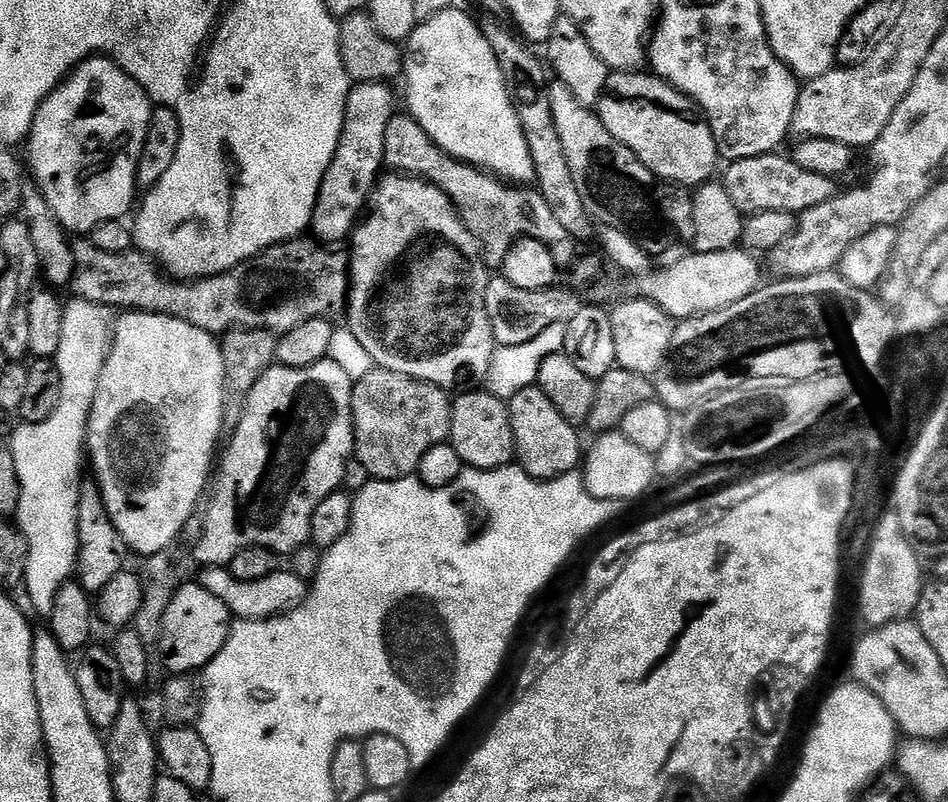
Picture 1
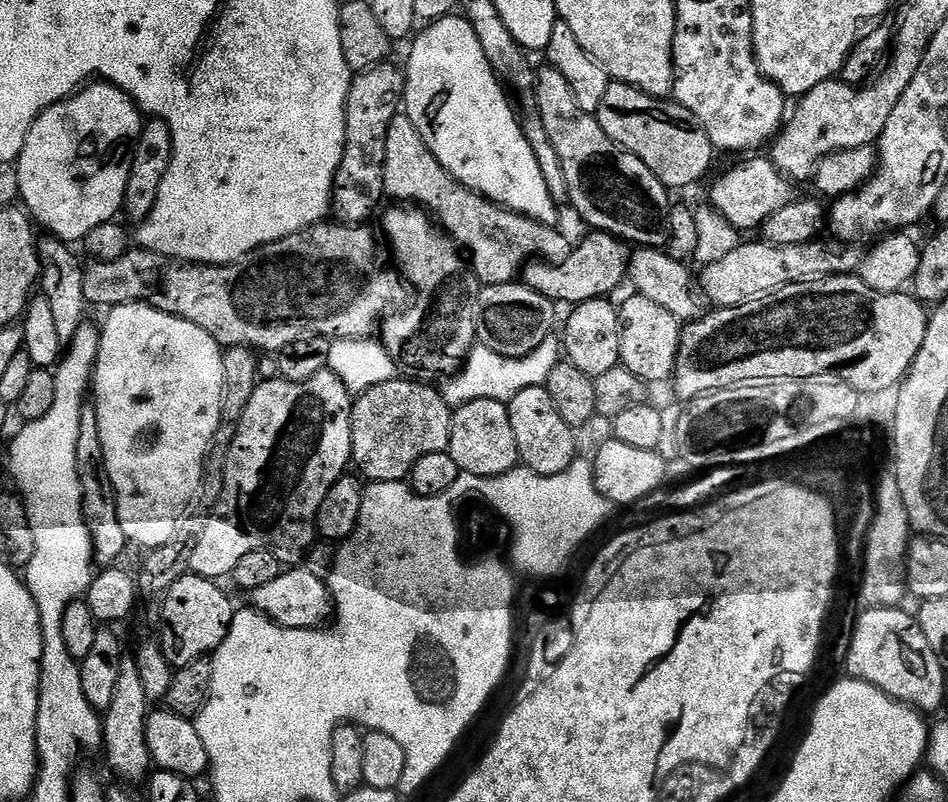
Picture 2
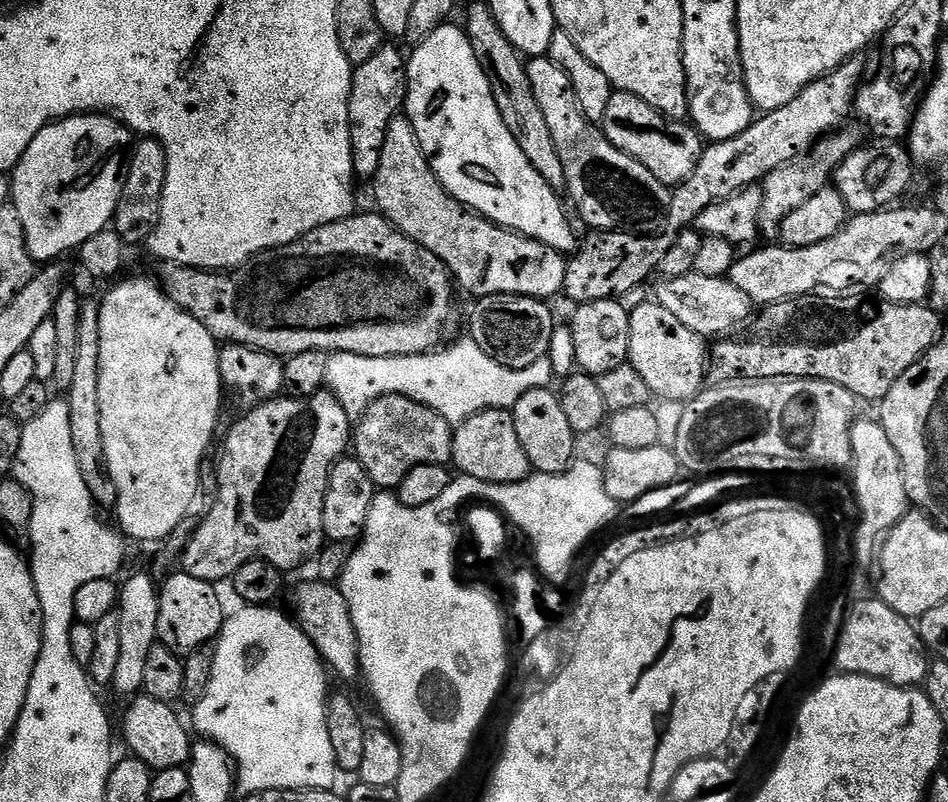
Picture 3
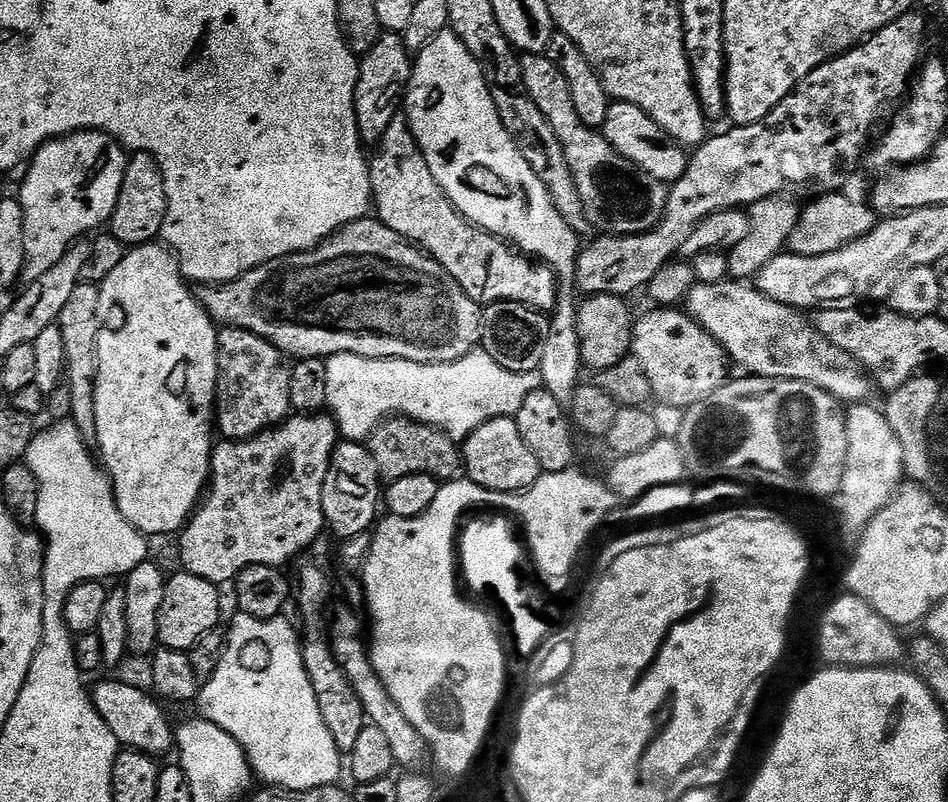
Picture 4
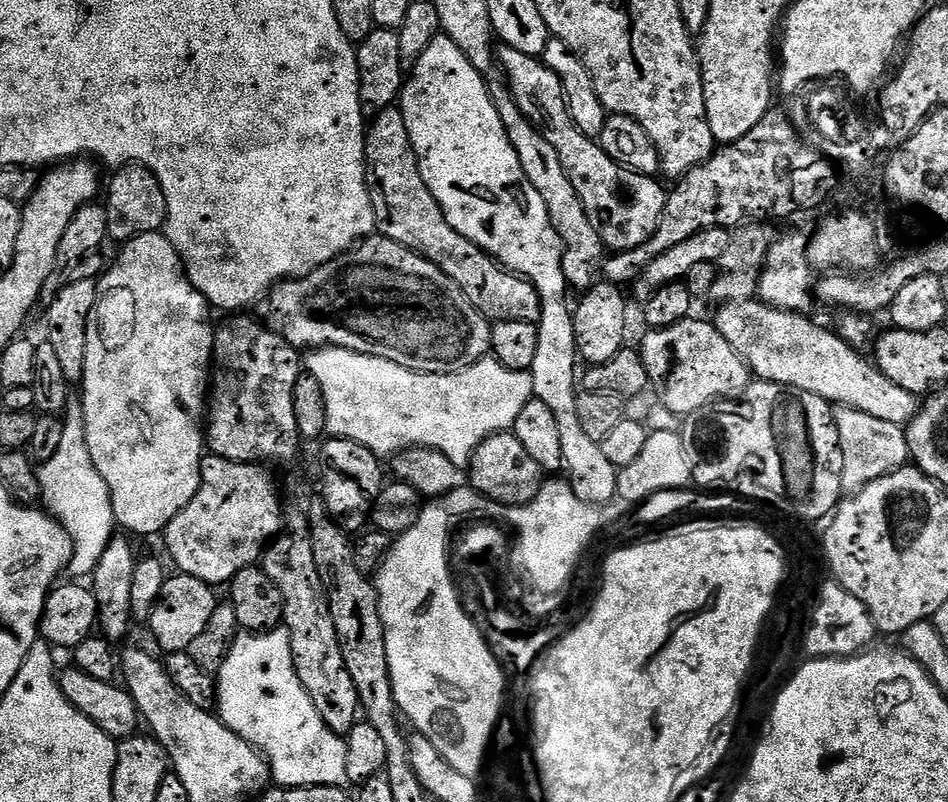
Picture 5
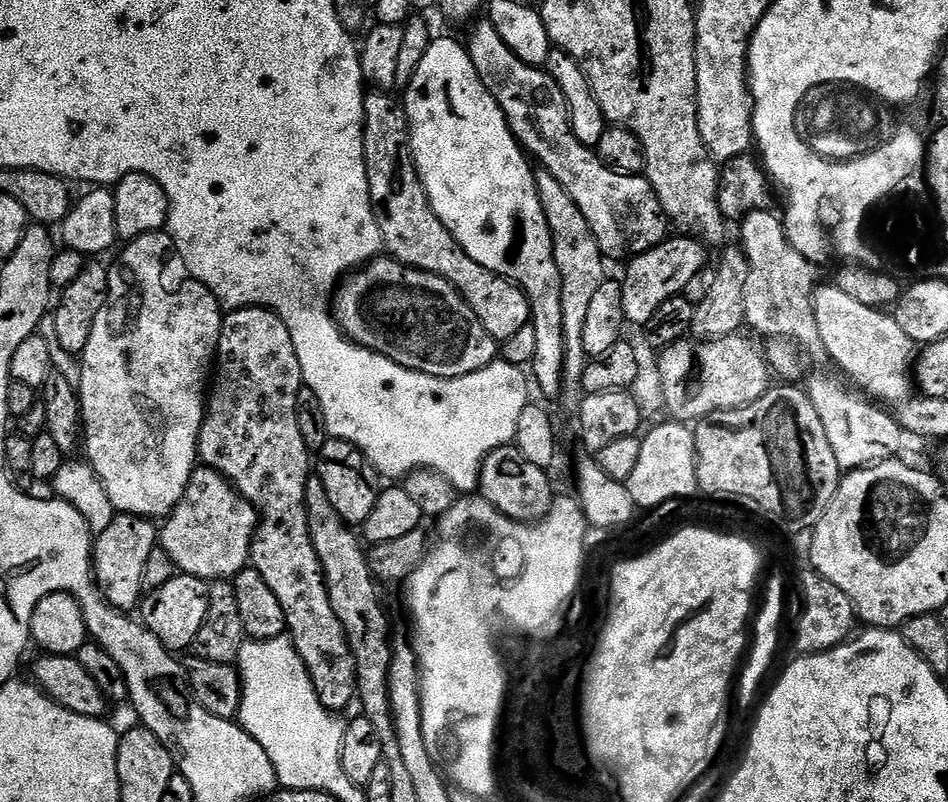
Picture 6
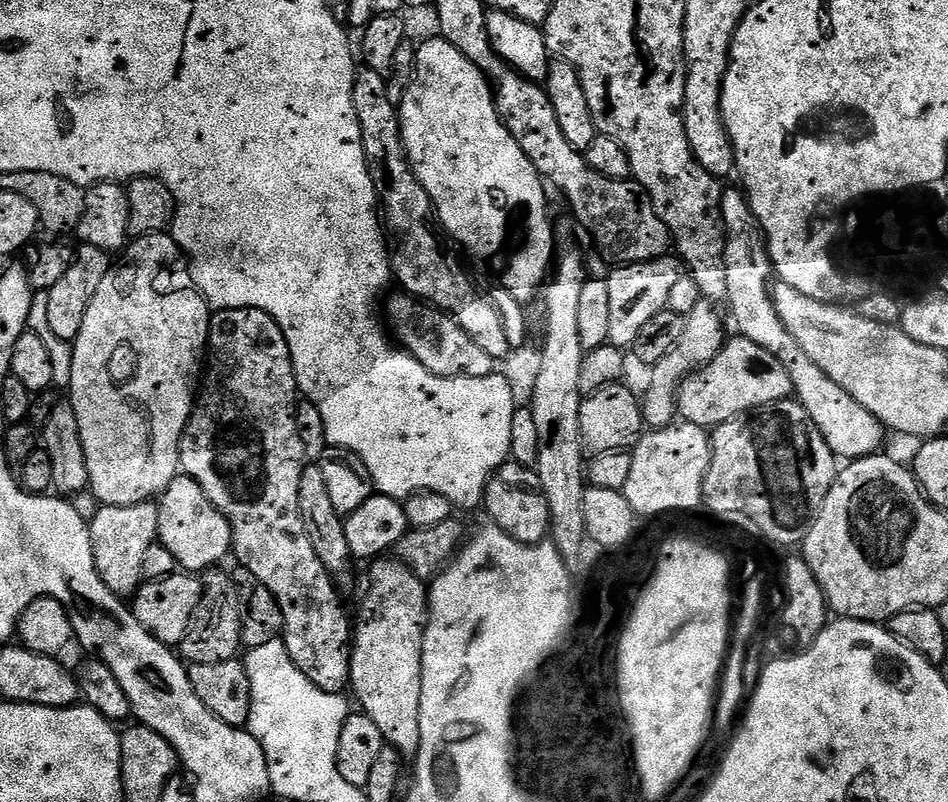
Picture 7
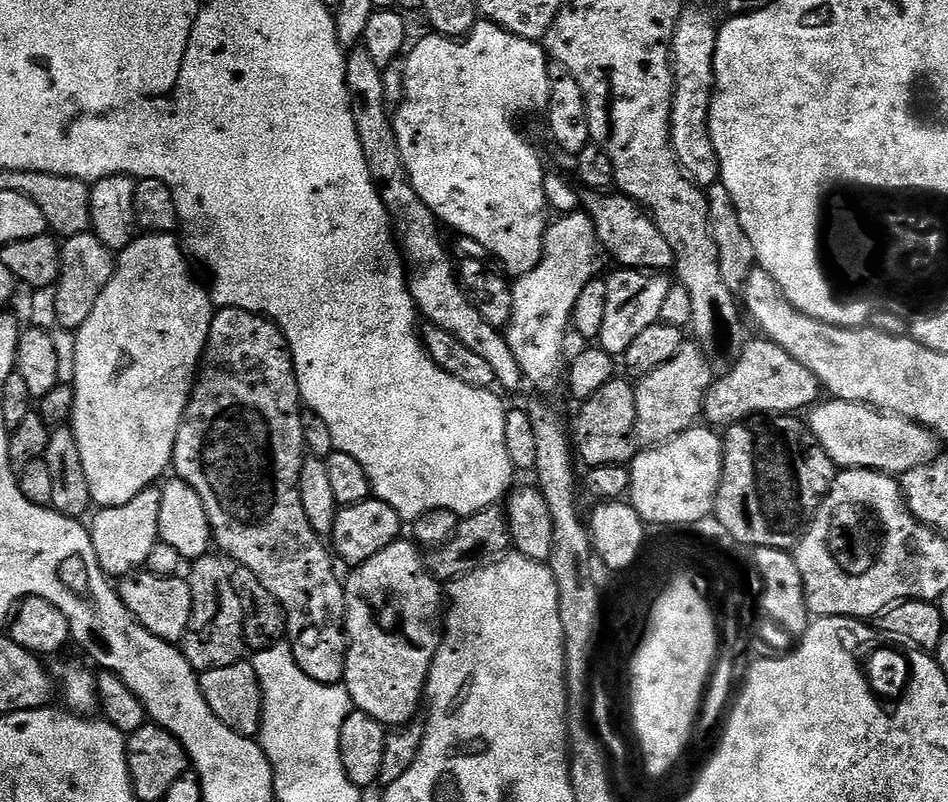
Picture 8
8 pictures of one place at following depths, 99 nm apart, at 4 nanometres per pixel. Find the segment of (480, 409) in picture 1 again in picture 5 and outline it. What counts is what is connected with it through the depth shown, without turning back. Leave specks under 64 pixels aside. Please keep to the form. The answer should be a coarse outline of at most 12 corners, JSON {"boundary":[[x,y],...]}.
{"boundary":[[511,430],[474,450],[471,487],[529,504],[546,482]]}

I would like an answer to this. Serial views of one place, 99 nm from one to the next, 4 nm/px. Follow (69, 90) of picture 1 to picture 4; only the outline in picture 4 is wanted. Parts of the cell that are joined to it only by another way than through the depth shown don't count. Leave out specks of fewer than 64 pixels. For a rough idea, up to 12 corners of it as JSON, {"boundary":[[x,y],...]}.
{"boundary":[[91,130],[36,151],[25,281],[111,221],[129,153]]}

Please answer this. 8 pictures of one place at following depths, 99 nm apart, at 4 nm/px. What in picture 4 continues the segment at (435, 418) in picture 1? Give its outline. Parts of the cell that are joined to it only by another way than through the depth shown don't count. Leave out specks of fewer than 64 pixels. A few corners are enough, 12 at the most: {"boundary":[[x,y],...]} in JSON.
{"boundary":[[389,418],[366,443],[388,482],[462,472],[457,441],[417,420]]}

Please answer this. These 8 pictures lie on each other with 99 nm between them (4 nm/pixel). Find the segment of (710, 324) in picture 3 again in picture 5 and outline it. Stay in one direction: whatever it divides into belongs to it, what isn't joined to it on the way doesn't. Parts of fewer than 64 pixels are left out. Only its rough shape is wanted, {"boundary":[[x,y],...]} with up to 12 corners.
{"boundary":[[722,304],[755,379],[904,426],[913,392],[807,315]]}

